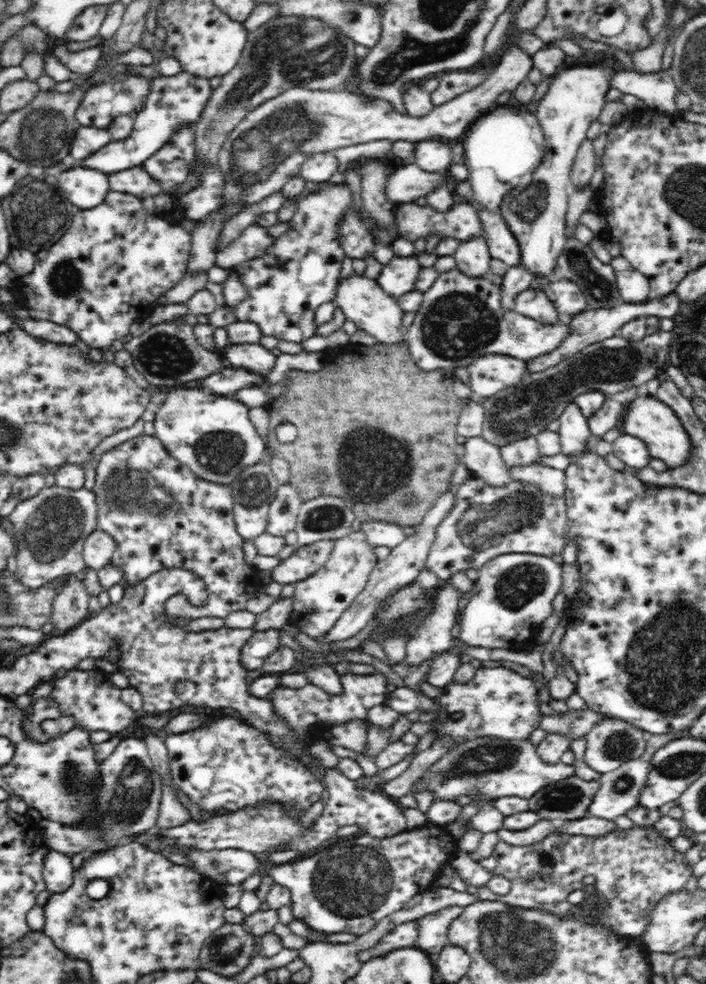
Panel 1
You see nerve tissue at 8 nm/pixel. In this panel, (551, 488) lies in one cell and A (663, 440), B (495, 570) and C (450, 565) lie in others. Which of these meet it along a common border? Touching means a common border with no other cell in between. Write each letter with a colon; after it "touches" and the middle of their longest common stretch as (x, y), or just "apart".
A: apart
B: apart
C: touches (555, 495)

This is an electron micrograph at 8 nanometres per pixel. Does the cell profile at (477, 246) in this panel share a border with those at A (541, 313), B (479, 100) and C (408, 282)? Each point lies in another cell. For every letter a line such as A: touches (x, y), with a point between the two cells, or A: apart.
A: apart
B: apart
C: apart

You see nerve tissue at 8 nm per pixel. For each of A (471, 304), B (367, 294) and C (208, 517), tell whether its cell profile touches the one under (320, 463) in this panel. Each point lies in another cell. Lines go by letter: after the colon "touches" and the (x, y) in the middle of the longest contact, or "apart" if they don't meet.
A: touches (419, 367)
B: touches (391, 343)
C: apart

